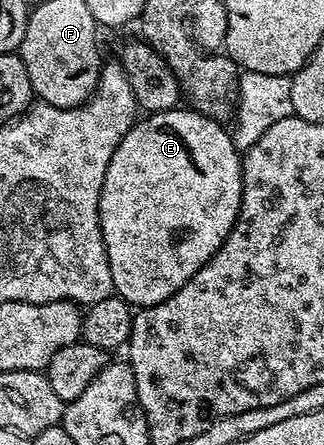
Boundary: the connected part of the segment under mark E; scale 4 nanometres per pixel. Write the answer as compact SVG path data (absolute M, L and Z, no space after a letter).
M189 107L168 109L165 113L150 113L142 116L127 131L125 138L119 143L115 155L111 155L111 163L107 167L107 175L103 179L103 191L99 199L99 215L101 216L101 234L107 251L107 263L111 267L111 279L116 296L122 297L130 307L148 307L158 305L167 300L175 291L182 289L197 272L206 265L217 248L227 239L227 235L237 222L237 213L241 209L241 162L242 154L233 145L230 130L220 121L212 121L209 117Z

